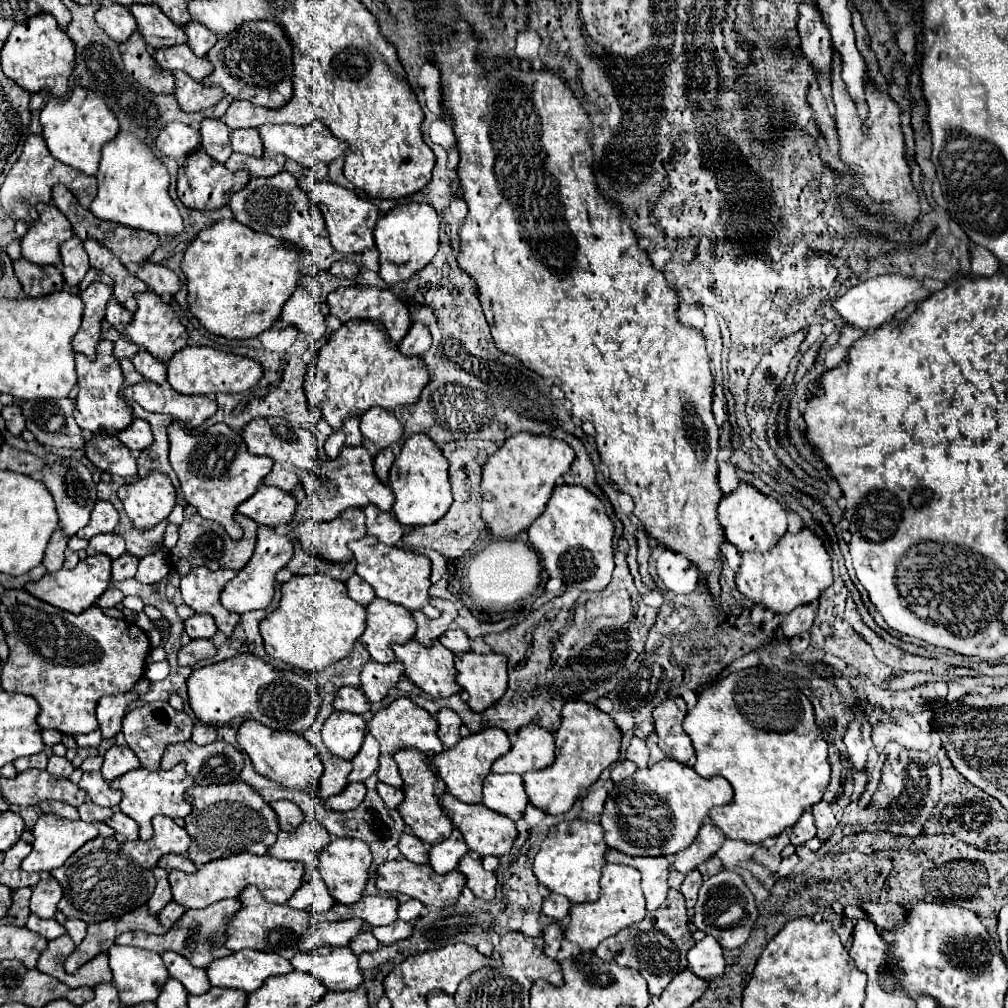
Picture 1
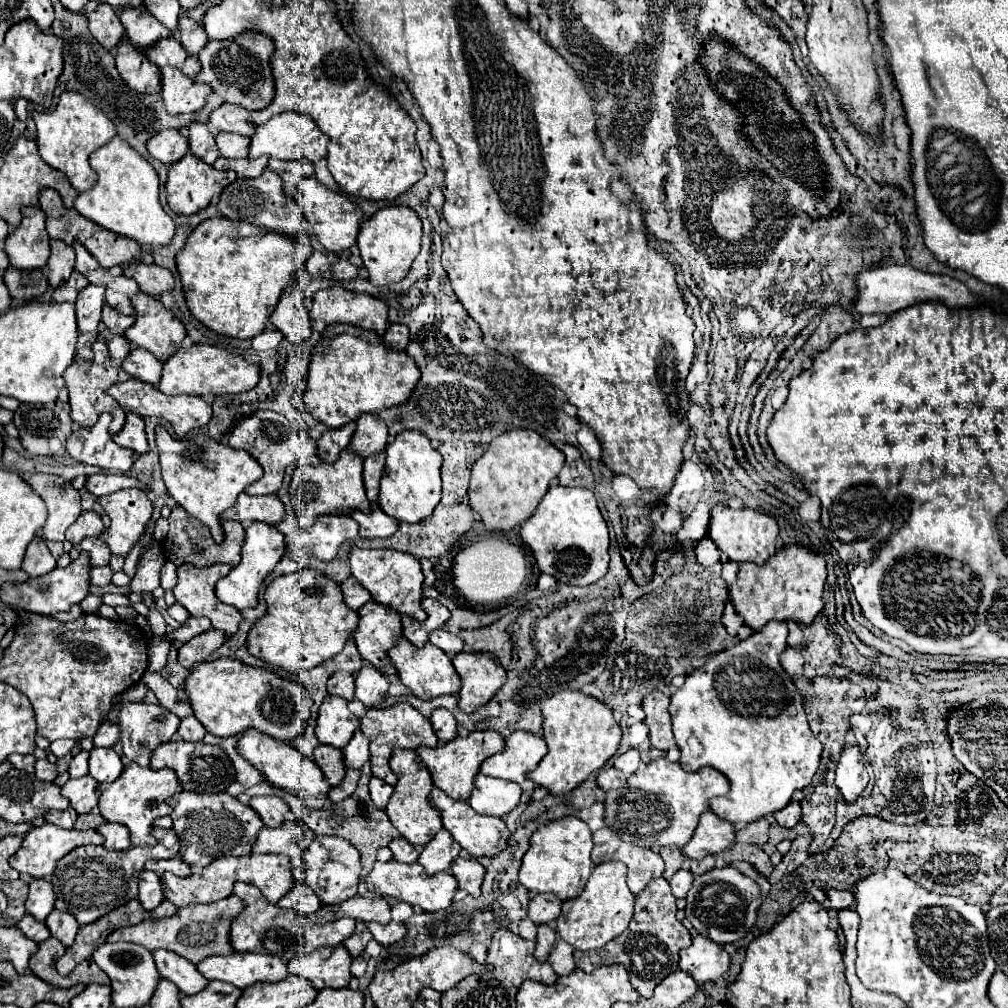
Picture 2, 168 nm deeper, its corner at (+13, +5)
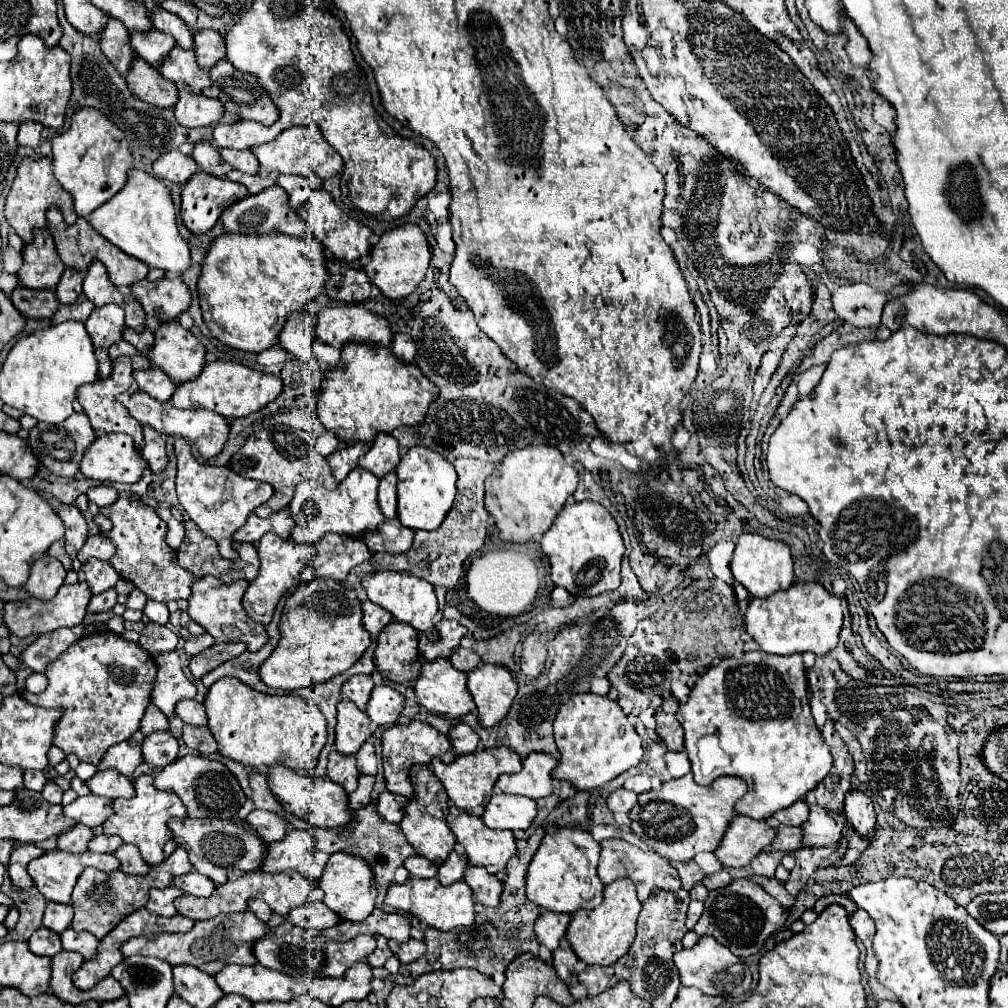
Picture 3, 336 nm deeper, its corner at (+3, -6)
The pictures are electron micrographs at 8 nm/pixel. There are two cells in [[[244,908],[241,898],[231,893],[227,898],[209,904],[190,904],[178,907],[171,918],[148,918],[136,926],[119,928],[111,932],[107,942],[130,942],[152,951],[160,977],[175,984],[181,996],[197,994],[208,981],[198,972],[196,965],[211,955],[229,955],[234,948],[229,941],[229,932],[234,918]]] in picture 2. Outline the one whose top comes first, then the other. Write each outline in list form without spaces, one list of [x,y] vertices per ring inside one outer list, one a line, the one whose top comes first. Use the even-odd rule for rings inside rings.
[[[231,893],[227,898],[210,902],[209,904],[190,904],[178,907],[171,918],[148,918],[136,926],[119,928],[111,932],[107,942],[130,942],[143,946],[149,951],[164,949],[171,950],[186,958],[189,962],[199,965],[201,960],[211,955],[229,955],[234,948],[229,941],[229,932],[234,918],[244,908],[241,898]]]
[[[153,950],[153,957],[160,977],[175,984],[181,996],[197,994],[207,986],[208,981],[198,972],[196,964],[182,958],[171,950]]]

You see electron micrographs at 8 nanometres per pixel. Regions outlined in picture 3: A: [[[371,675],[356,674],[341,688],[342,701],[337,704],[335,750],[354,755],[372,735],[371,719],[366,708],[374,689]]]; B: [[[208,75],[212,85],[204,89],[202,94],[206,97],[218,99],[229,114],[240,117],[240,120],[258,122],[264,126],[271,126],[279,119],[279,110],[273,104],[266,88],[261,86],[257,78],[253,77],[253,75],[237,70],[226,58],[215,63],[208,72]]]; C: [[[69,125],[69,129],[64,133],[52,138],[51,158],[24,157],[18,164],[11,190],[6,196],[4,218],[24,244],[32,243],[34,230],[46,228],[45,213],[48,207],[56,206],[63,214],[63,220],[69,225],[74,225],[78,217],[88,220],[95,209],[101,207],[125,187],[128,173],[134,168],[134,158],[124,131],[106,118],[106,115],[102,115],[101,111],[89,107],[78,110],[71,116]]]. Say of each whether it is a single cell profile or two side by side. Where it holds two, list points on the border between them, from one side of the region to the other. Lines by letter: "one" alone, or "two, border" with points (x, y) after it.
A: two, border (342, 699), (352, 700), (365, 711)
B: one
C: two, border (51, 157), (51, 168), (54, 177), (60, 186), (71, 196), (73, 210), (77, 217)

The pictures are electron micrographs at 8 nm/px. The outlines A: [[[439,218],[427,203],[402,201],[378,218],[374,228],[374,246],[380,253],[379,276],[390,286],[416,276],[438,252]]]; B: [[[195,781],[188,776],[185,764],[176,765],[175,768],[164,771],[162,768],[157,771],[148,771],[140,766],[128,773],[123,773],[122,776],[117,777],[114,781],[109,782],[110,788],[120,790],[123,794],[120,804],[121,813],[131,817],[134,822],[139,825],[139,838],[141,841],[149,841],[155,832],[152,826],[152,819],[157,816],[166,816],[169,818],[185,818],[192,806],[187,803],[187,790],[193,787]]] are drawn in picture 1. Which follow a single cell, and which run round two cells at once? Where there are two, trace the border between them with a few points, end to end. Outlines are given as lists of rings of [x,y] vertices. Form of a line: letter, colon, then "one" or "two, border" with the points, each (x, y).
A: one
B: one

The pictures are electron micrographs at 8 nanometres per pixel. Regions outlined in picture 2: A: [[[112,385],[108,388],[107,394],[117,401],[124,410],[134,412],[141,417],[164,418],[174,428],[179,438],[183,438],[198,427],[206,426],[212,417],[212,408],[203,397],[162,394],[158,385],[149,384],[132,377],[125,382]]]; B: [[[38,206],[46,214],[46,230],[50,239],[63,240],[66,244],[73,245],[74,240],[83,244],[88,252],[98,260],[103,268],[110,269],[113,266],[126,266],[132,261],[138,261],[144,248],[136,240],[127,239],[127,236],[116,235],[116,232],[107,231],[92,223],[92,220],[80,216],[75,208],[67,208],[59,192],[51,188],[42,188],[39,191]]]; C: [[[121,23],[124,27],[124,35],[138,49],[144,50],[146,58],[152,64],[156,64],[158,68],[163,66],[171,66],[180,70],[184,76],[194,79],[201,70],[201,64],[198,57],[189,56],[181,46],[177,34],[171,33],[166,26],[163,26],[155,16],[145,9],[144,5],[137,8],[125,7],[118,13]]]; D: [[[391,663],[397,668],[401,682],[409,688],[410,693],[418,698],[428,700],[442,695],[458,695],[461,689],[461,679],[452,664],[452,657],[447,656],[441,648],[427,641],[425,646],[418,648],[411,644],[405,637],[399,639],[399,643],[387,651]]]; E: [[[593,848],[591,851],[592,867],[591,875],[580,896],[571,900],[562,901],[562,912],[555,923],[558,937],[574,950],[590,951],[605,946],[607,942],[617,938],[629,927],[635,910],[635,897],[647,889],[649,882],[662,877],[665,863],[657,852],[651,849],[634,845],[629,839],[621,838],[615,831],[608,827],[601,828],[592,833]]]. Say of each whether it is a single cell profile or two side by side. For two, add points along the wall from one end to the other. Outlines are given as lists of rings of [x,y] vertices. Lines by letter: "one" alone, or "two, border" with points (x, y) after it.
A: one
B: one
C: two, border (173, 34), (162, 37), (144, 50)
D: one
E: two, border (594, 865), (607, 860), (619, 860), (626, 868), (626, 885), (634, 897)

